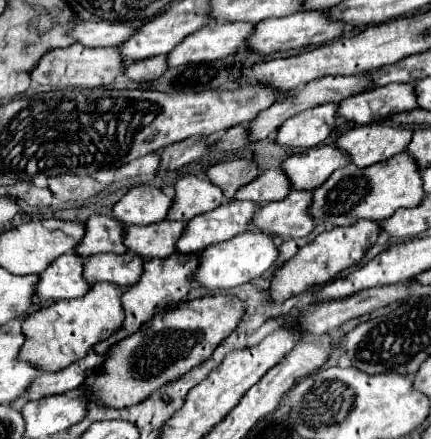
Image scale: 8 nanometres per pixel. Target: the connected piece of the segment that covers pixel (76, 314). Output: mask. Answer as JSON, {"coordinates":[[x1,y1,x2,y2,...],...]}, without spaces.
{"coordinates":[[104,281,94,285,90,293,80,299,54,301,52,305,28,315,22,323,26,341,22,345,20,357,42,371,64,369,66,365,86,357,90,347,106,341,114,331,122,327,122,293,124,289,118,289,118,285]]}

